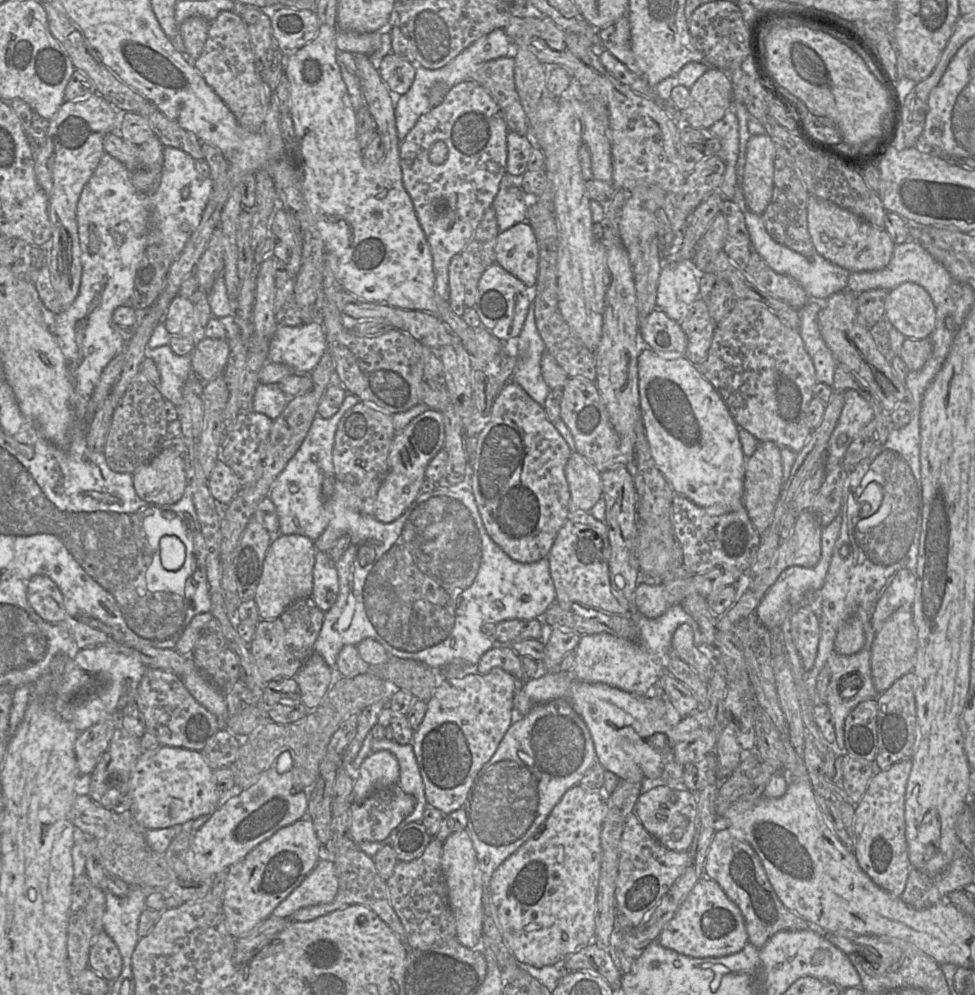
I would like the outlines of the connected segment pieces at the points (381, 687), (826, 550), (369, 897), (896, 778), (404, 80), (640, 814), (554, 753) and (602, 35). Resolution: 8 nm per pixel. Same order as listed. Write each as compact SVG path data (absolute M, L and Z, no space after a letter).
M370 673L354 677L337 677L316 708L307 709L302 719L289 723L263 723L249 734L239 747L236 759L228 766L233 772L235 785L245 790L257 782L282 752L289 752L293 760L293 787L310 789L319 773L327 746L341 723L350 715L360 713L378 701L389 701L400 688Z
M840 512L829 525L822 527L821 558L814 567L804 568L801 566L791 566L787 568L767 591L755 613L769 631L780 629L787 615L803 603L804 596L807 593L820 590L823 587L830 566L834 545L840 534L841 524L842 515Z
M359 847L349 848L338 856L324 856L333 862L338 877L338 892L331 903L308 906L295 911L292 921L312 921L320 916L326 915L349 905L360 904L373 910L395 933L406 943L406 931L391 905L387 883L380 877L373 857L368 856Z
M912 759L893 764L888 770L876 770L867 789L856 804L854 814L854 854L860 868L881 889L900 897L911 869L905 836L905 792Z
M393 53L386 55L379 62L378 70L386 86L399 95L409 91L416 73L414 63Z
M666 785L640 794L635 805L635 815L644 828L663 846L677 852L688 852L696 832L698 798L688 789L672 789Z
M554 699L547 703L541 704L533 708L529 713L523 716L516 716L515 720L511 723L509 729L506 731L502 740L500 741L495 753L491 759L486 762L475 777L473 784L468 792L465 803L463 805L464 810L467 814L467 831L470 839L472 840L473 846L476 851L478 866L482 872L483 881L483 907L490 908L490 893L491 893L491 878L495 870L519 847L524 844L545 822L550 812L555 805L561 800L565 792L571 787L580 783L586 770L597 760L593 740L587 725L583 719L575 712L571 704L565 699Z
M627 15L616 22L600 29L598 36L600 45L608 50L617 60L622 62L632 73L644 77L631 49L630 23Z

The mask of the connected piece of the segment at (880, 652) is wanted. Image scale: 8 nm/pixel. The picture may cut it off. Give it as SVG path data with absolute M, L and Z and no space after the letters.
M911 608L895 611L877 632L871 647L871 675L878 694L887 690L896 680L912 672L917 654L917 632Z

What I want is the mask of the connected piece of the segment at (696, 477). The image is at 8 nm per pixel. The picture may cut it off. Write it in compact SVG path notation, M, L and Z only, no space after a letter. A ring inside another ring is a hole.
M642 348L638 357L638 379L641 420L644 424L645 434L649 443L651 455L657 468L669 482L675 494L684 496L698 506L707 510L738 510L740 507L744 506L744 474L747 458L743 453L740 443L739 426L733 419L729 409L727 408L717 390L707 379L702 376L698 370L698 367L691 363L686 357L681 356L678 359L667 360L662 358L651 348Z

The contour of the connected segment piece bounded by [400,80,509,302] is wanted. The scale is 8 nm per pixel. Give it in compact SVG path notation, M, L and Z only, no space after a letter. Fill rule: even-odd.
M467 80L452 87L444 101L420 116L400 144L400 165L403 185L410 195L433 256L435 291L444 301L449 301L448 269L452 257L461 254L499 191L506 172L508 127L502 112L489 92L474 80ZM443 141L448 147L446 160L439 165L429 159L432 145Z

